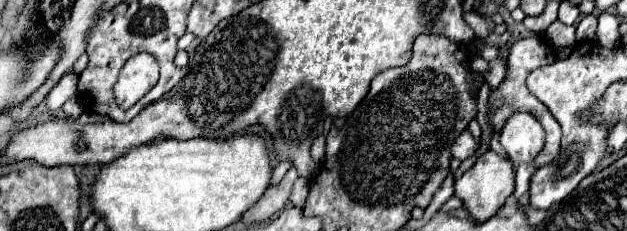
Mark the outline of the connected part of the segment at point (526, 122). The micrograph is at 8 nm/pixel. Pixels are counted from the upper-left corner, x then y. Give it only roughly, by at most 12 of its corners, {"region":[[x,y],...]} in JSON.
{"region":[[514,112],[500,144],[514,164],[532,162],[544,128],[528,112]]}

